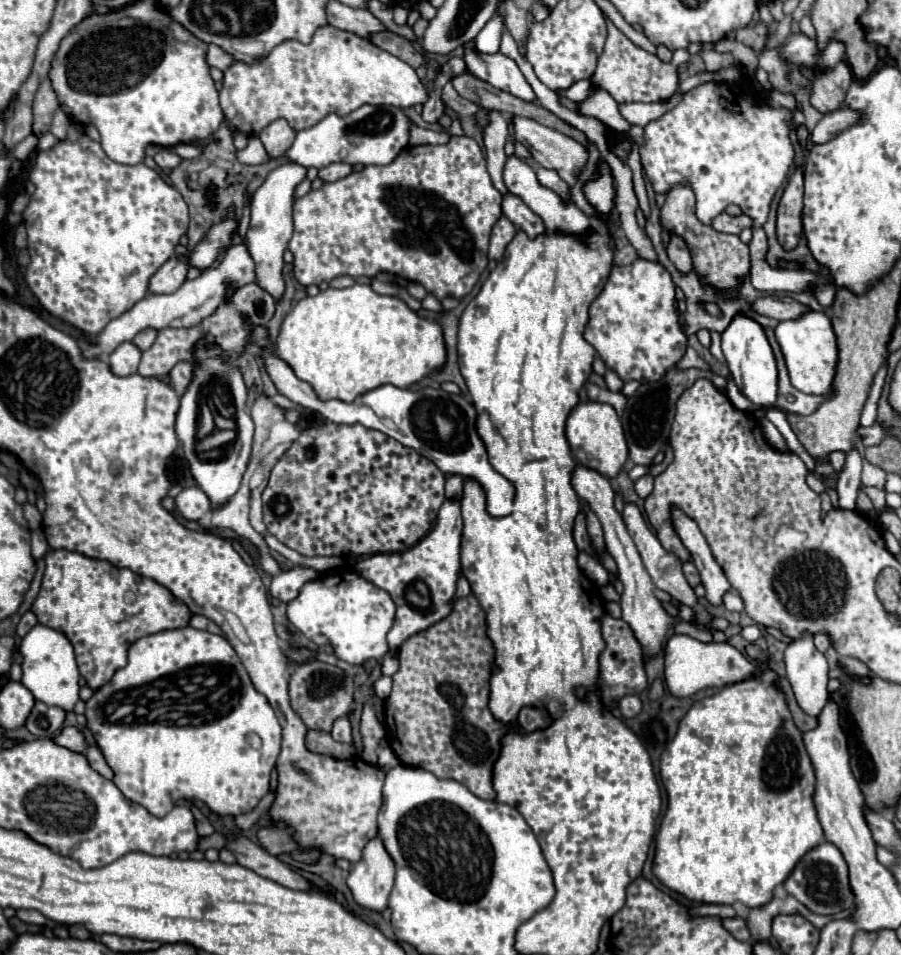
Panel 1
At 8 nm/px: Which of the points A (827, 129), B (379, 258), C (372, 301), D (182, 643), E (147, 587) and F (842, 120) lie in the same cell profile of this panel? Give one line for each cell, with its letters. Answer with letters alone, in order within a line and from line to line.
A F
B
C
D
E

